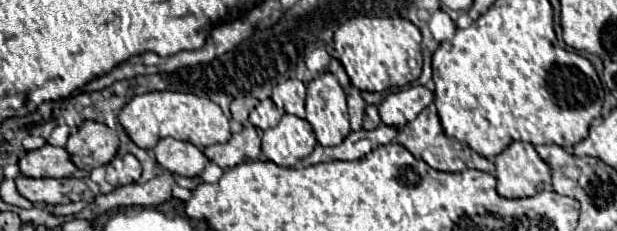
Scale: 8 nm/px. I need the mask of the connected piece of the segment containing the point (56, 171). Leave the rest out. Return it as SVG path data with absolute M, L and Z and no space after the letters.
M45 145L37 151L27 151L19 159L19 169L25 177L71 177L77 169L63 147Z

